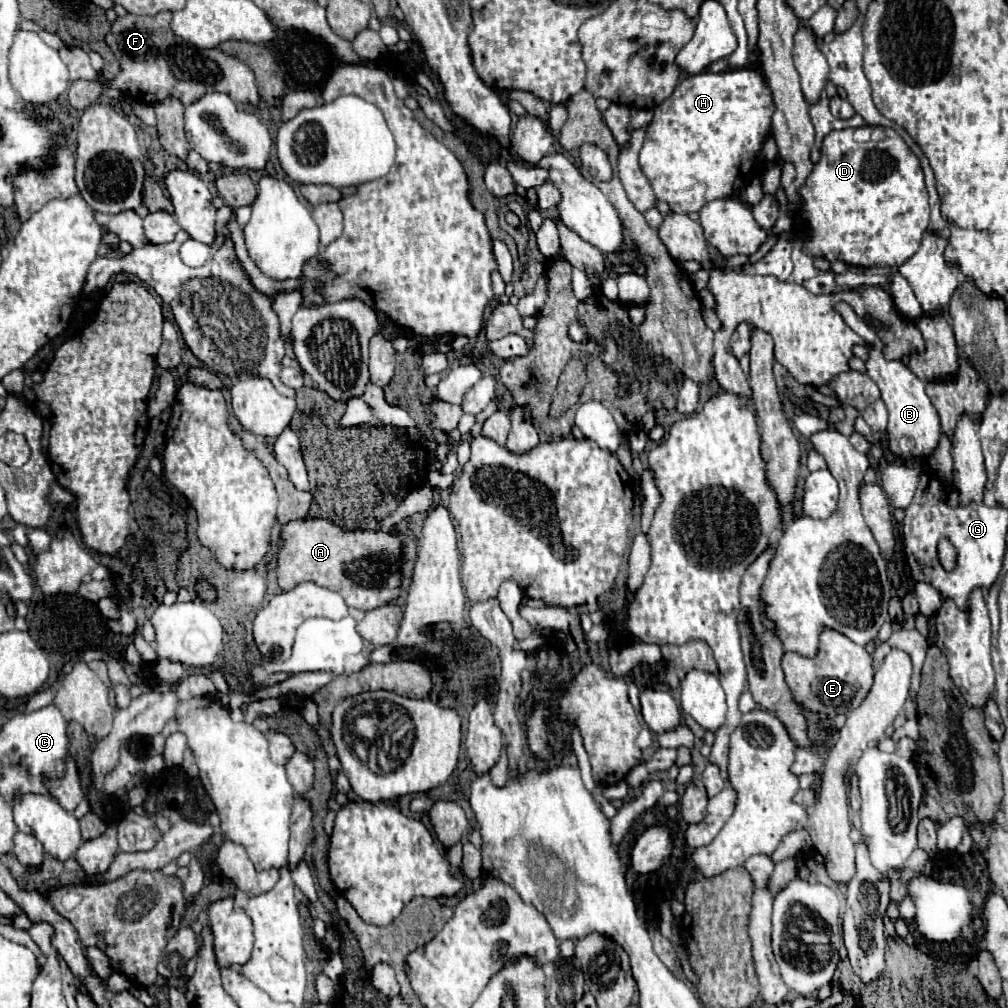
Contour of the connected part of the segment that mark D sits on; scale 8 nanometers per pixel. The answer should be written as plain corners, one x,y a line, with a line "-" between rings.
873,126
873,136
865,144
853,140
853,130
833,130
825,136
821,146
821,160
813,166
805,184
799,190
801,202
797,206
795,228
805,232
801,238
803,252
809,256
825,256
829,262
841,260
853,266
901,266
909,260
921,244
929,228
929,194
919,158
909,150
903,138
889,128

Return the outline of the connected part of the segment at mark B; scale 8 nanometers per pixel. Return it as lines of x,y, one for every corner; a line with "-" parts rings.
837,304
835,310
845,318
845,322
869,344
869,360
867,360
867,374
871,380
879,386
881,390
881,400
887,406
889,412
889,426
887,426
887,436
889,436
889,450
901,458
929,458
941,438
941,426
939,426
939,414
929,402
925,394
925,384
919,380
907,366
903,366
901,360
885,360
883,358
883,344
877,338
877,334
851,310
851,306

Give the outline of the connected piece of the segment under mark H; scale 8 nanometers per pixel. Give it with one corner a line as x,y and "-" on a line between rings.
737,68
719,74
701,72
687,76
675,88
673,96
655,108
641,150
641,168
651,182
655,196
667,202
673,212
691,214
699,212
707,202
731,198
737,190
743,190
749,182
749,178
743,176
751,172
755,156
761,152
761,146
771,132
773,110
771,90
757,70

